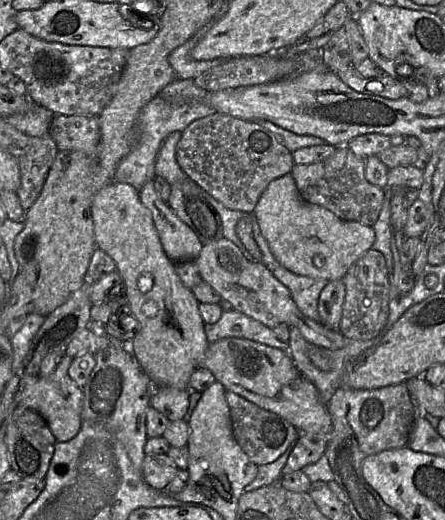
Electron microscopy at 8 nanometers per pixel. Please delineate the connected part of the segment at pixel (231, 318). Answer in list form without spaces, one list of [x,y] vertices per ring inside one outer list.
[[[234,309],[223,310],[216,323],[204,325],[204,332],[209,343],[235,337],[249,339],[285,352],[289,351],[288,343],[279,340],[272,328]]]

